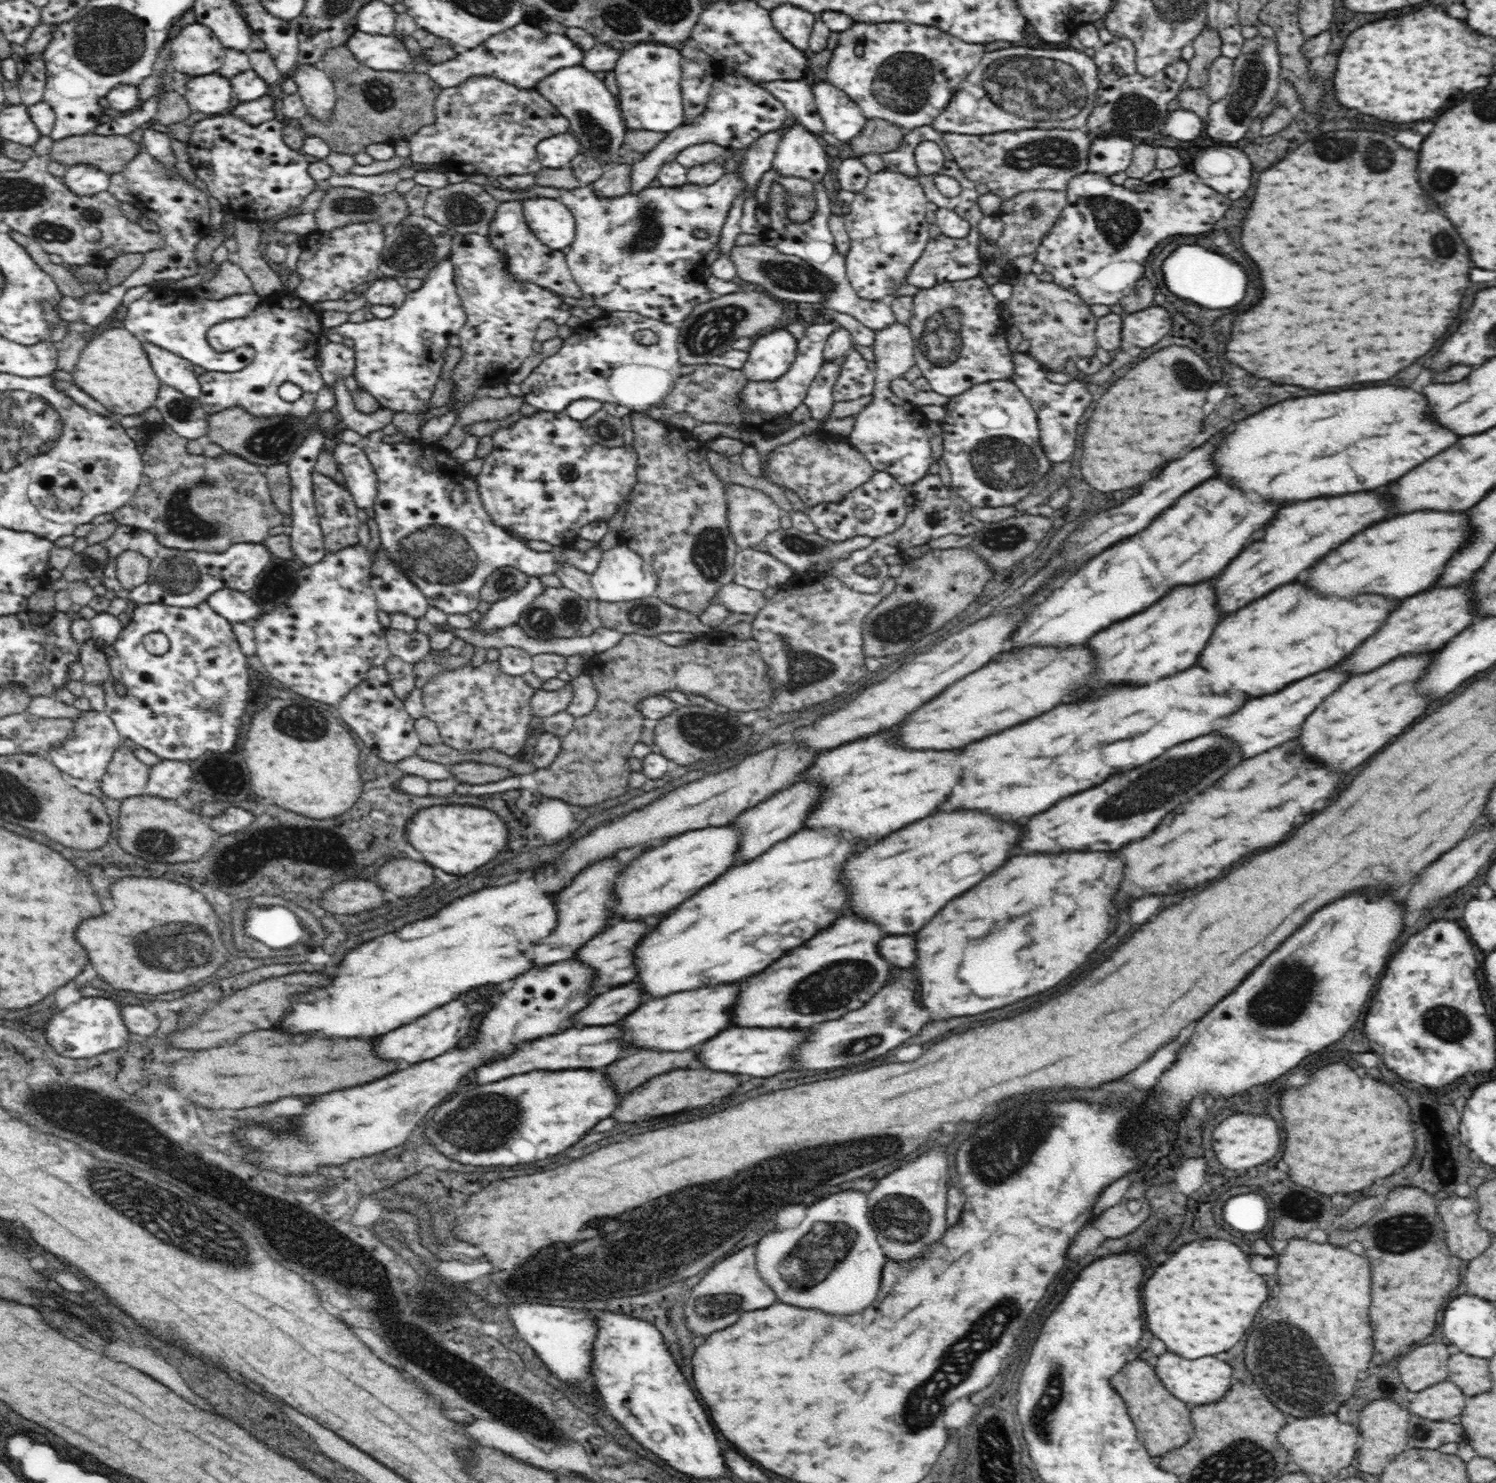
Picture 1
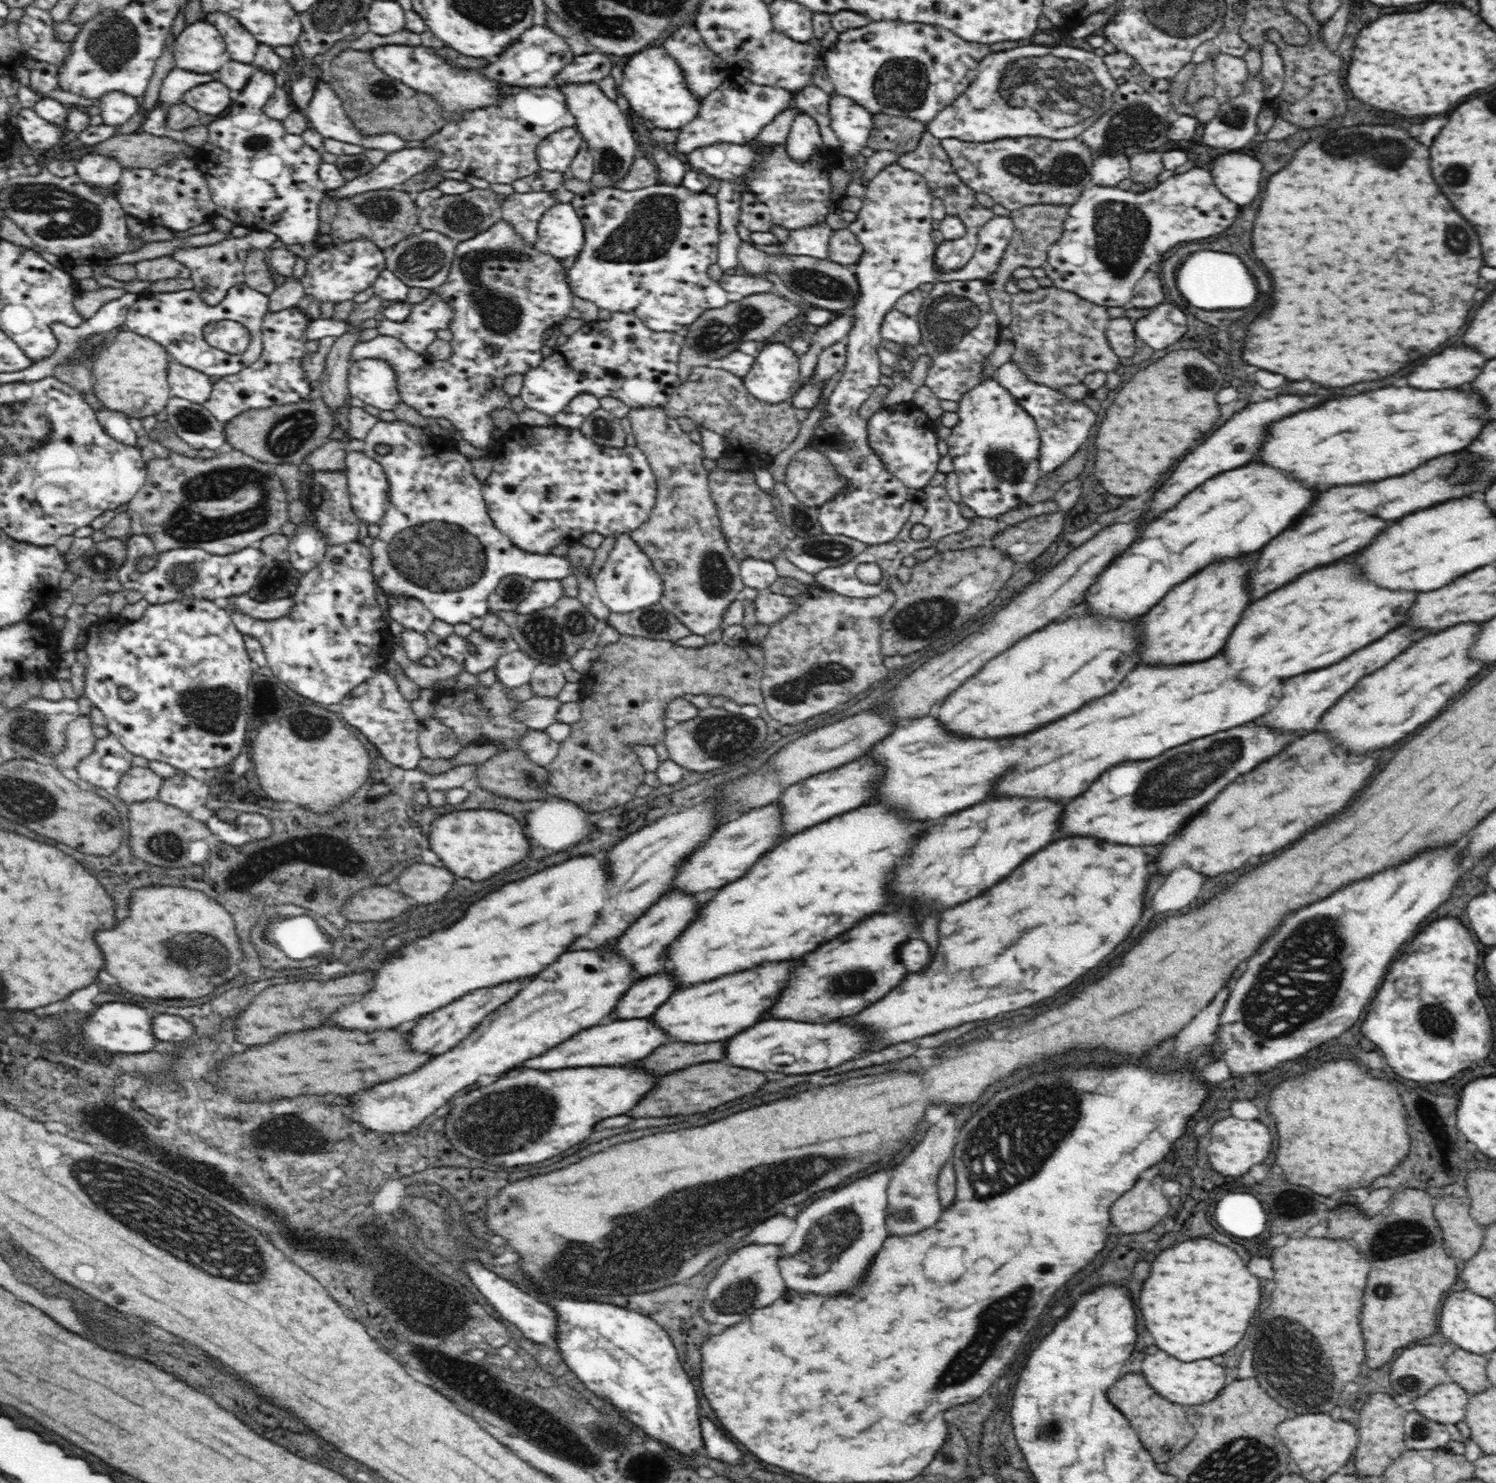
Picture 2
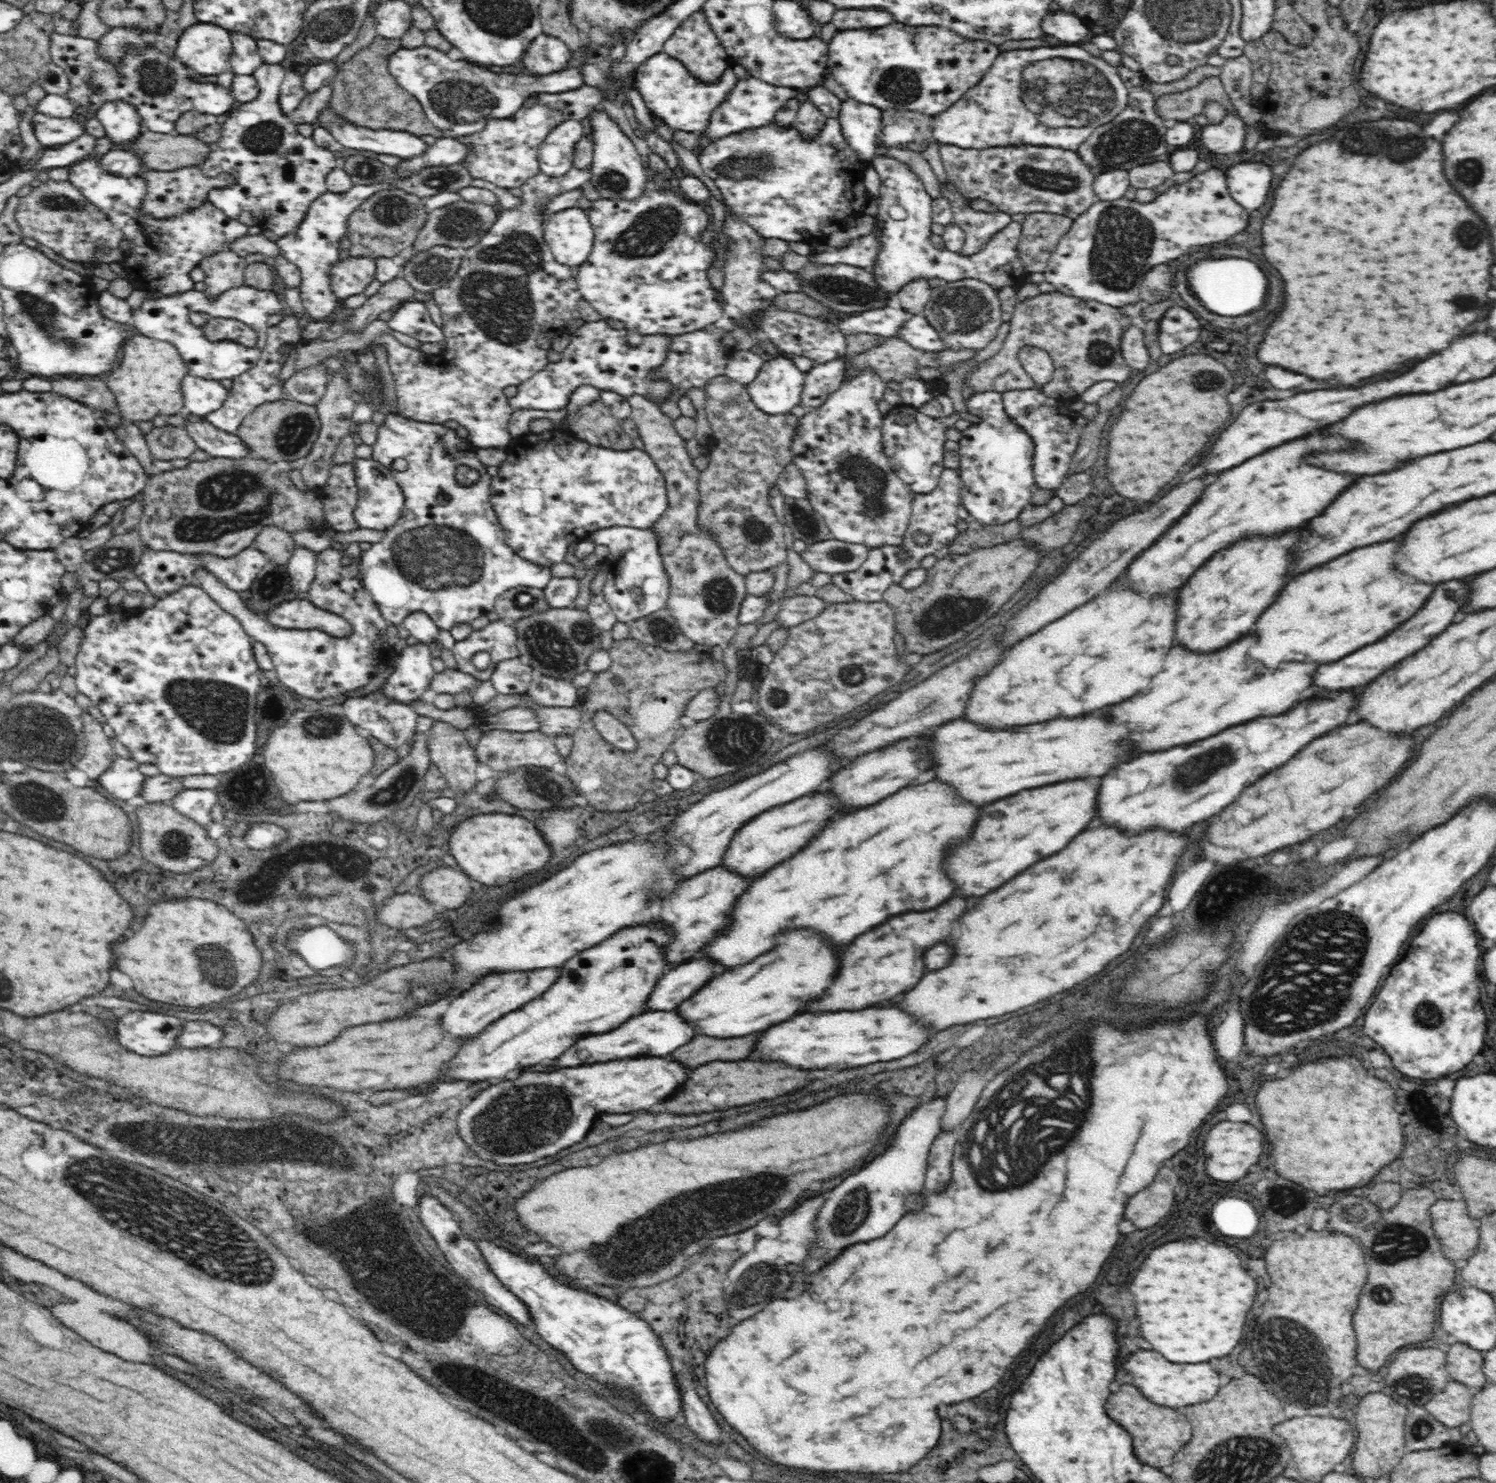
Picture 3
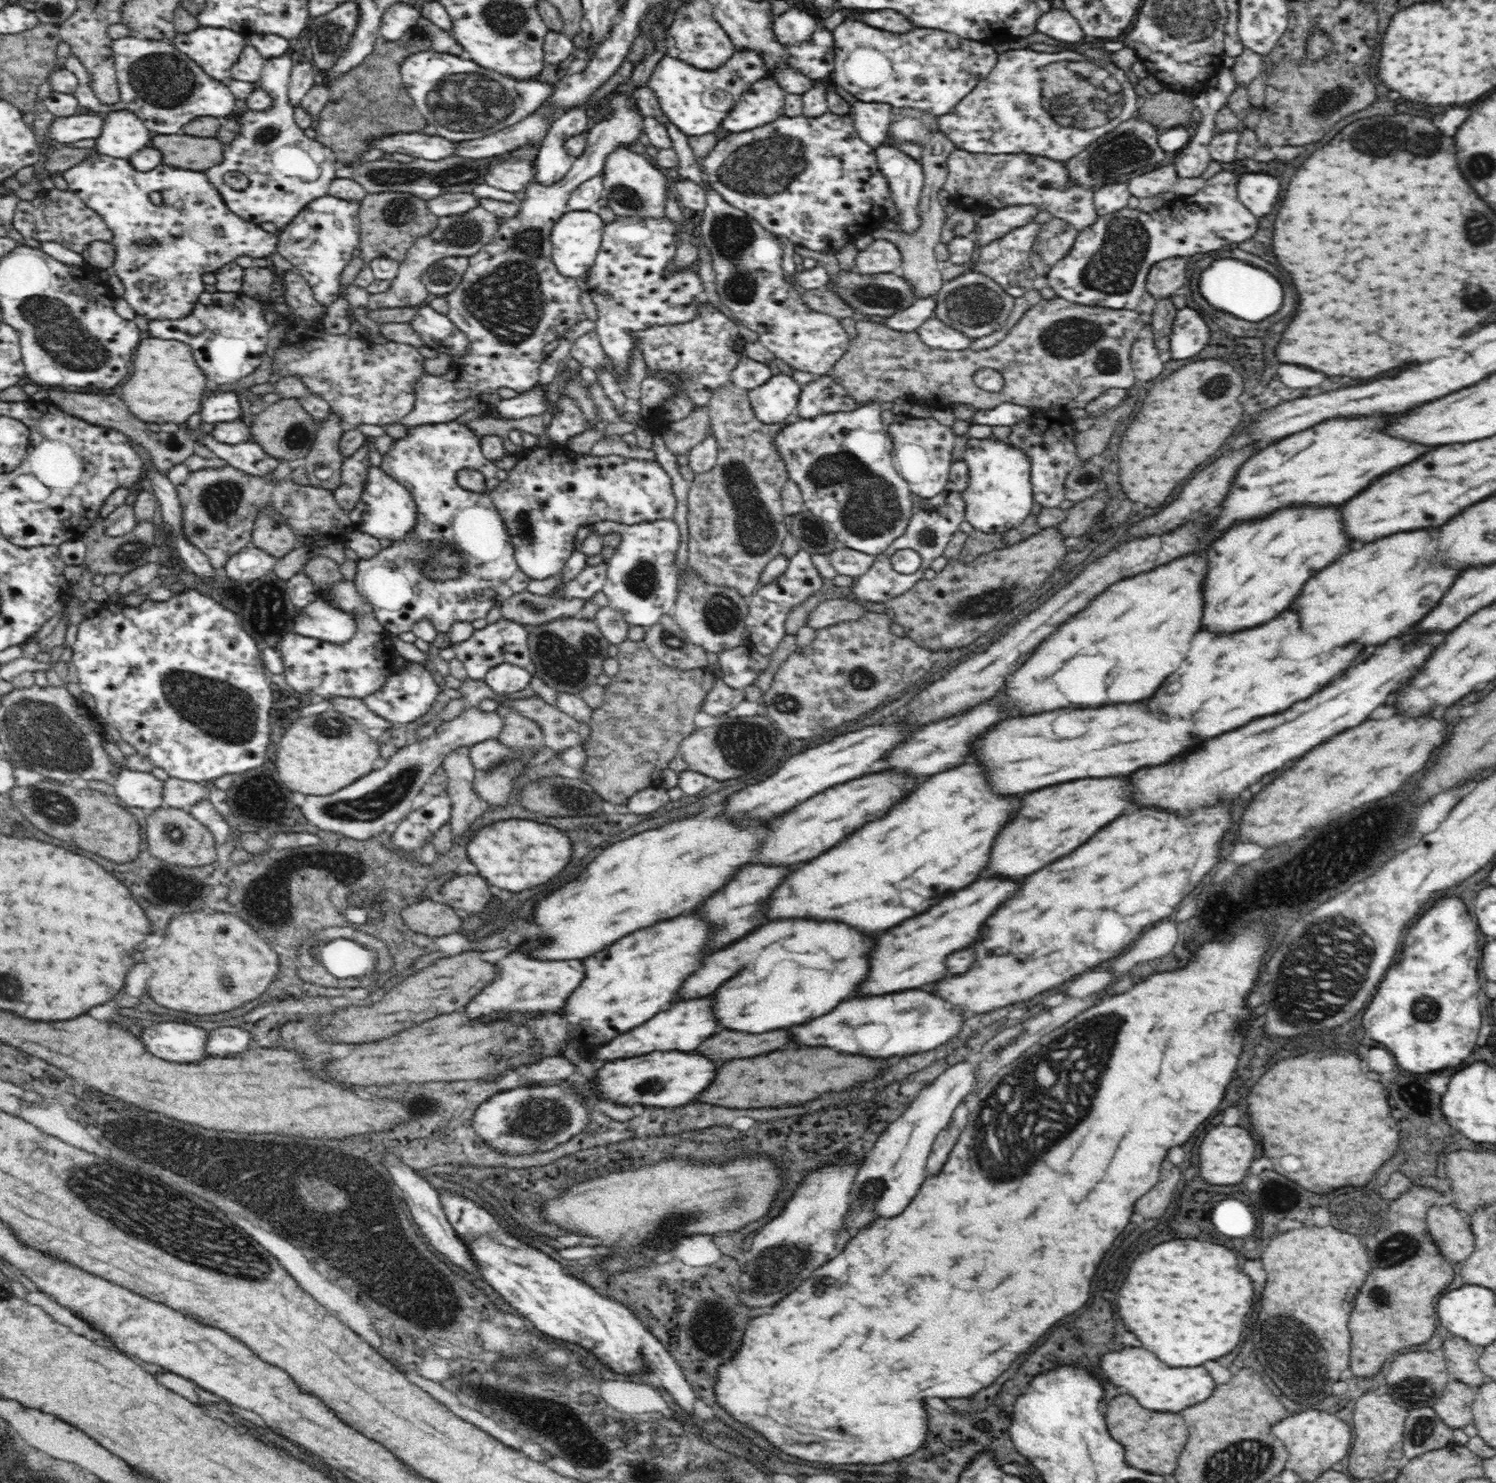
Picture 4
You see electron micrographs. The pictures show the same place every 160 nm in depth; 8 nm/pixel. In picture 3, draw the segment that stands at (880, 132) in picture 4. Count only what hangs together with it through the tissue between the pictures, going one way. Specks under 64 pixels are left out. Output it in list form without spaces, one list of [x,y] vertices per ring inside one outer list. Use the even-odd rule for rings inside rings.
[[[845,99],[841,103],[839,116],[842,136],[847,146],[861,160],[872,160],[878,154],[881,143],[878,134],[883,130],[881,110],[870,104],[861,104],[854,99]]]

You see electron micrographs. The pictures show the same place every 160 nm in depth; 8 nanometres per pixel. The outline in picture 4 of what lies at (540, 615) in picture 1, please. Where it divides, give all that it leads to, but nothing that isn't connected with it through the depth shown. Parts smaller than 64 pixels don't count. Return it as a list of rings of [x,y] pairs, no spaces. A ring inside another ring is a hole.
[[[564,617],[540,626],[523,626],[528,632],[530,668],[535,670],[538,678],[558,693],[580,695],[584,688],[596,682],[596,676],[602,674],[602,662],[608,658],[610,642],[603,636],[594,620]]]

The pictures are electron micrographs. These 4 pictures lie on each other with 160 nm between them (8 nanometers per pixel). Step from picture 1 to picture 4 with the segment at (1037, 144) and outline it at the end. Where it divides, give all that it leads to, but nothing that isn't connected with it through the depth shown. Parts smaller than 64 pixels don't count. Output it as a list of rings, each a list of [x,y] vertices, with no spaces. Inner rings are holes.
[[[955,149],[947,159],[948,174],[943,188],[948,190],[951,201],[954,204],[965,207],[968,210],[994,208],[1001,209],[1014,205],[1034,205],[1039,212],[1050,213],[1053,218],[1064,220],[1075,226],[1079,231],[1090,227],[1099,216],[1093,201],[1093,189],[1074,183],[1067,172],[1066,162],[1040,158],[1035,154],[974,154],[965,150]]]

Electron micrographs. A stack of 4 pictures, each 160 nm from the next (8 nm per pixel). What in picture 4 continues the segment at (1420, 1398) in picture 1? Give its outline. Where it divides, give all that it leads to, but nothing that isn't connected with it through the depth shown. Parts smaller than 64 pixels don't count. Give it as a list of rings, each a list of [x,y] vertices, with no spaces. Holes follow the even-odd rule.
[[[1450,1379],[1450,1384],[1443,1390],[1442,1398],[1432,1408],[1452,1429],[1463,1428],[1472,1422],[1470,1402],[1475,1398],[1475,1391],[1460,1381]]]

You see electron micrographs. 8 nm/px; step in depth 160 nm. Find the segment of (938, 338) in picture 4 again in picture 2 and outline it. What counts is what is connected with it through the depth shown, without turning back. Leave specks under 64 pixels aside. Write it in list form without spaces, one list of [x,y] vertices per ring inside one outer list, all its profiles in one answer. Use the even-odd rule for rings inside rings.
[[[893,309],[885,315],[880,328],[884,340],[901,343],[903,346],[918,346],[920,343],[920,326],[915,317],[909,317]]]

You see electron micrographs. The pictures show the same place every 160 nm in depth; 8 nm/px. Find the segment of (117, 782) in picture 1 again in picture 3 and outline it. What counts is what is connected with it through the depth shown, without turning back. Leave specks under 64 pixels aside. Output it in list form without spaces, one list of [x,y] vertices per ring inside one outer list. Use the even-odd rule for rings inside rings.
[[[162,773],[144,776],[144,782],[138,794],[139,802],[169,803],[182,791],[182,788],[182,783],[178,779]]]

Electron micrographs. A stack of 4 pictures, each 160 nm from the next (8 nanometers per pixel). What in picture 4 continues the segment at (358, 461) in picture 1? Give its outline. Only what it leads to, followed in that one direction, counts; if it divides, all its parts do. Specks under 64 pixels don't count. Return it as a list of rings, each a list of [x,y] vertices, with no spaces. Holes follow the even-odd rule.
[[[371,465],[366,474],[366,484],[360,500],[349,512],[355,527],[374,538],[403,540],[417,524],[417,508],[410,491],[395,478],[388,476],[379,466]]]

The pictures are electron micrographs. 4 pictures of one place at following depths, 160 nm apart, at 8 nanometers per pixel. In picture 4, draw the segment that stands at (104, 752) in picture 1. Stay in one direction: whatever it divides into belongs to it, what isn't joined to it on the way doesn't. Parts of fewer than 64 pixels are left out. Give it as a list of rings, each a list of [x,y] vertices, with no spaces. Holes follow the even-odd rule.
[[[122,770],[114,780],[114,790],[125,806],[136,806],[146,812],[166,806],[162,801],[162,781],[151,772]]]

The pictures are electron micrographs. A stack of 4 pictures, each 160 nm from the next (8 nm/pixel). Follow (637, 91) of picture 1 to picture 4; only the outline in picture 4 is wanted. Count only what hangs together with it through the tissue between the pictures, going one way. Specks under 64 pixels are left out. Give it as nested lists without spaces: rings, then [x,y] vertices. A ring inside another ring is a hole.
[[[749,49],[735,51],[726,64],[710,70],[694,68],[694,65],[667,54],[654,66],[647,88],[655,93],[664,115],[672,120],[672,124],[680,126],[679,131],[687,136],[700,136],[713,133],[726,114],[730,114],[730,110],[738,104],[746,86],[763,77],[767,75],[762,56]]]

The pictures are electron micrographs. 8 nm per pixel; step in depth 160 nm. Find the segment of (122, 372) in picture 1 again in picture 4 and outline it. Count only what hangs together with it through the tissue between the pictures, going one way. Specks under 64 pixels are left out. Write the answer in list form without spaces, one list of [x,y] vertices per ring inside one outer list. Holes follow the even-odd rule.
[[[158,338],[142,340],[142,344],[138,344],[134,376],[126,380],[126,388],[120,388],[120,398],[128,404],[130,412],[145,423],[174,422],[177,425],[198,413],[206,391],[206,376],[192,356],[192,349],[183,342]]]

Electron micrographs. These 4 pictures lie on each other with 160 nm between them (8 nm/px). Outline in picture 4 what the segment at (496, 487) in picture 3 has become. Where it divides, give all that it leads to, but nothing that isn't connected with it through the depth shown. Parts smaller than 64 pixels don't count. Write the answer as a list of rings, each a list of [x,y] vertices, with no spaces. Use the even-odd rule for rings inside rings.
[[[553,442],[518,454],[514,468],[494,490],[494,506],[506,520],[516,563],[530,580],[548,578],[565,568],[580,526],[608,519],[631,525],[672,518],[676,500],[672,478],[656,460],[576,453]]]

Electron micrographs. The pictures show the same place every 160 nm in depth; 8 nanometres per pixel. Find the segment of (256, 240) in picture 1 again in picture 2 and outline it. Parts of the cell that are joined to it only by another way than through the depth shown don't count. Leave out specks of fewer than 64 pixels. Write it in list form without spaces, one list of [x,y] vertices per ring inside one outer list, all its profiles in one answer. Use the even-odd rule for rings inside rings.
[[[248,248],[247,256],[243,260],[245,283],[266,296],[276,288],[268,265],[266,265],[265,251],[260,248]]]

